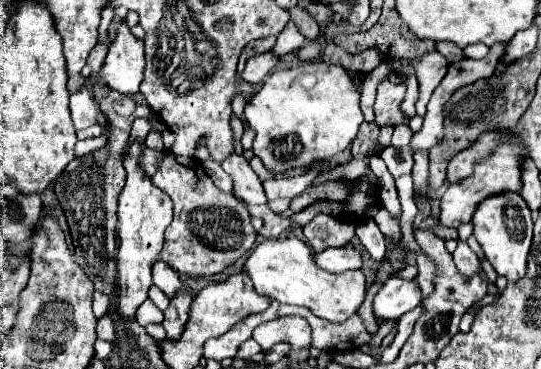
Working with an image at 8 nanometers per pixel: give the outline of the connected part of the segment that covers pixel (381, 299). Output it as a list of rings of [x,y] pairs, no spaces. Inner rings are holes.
[[[390,278],[374,296],[372,308],[376,318],[400,318],[410,308],[418,306],[418,286],[412,280]]]

